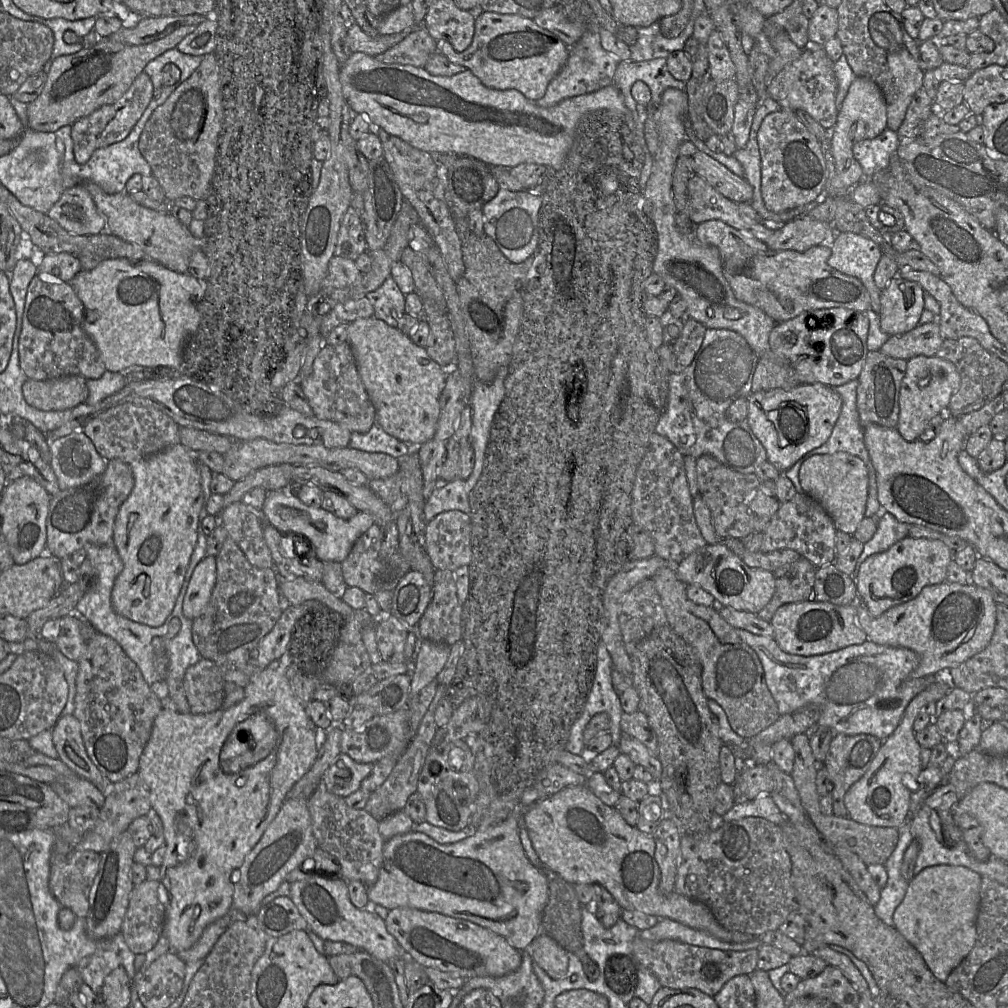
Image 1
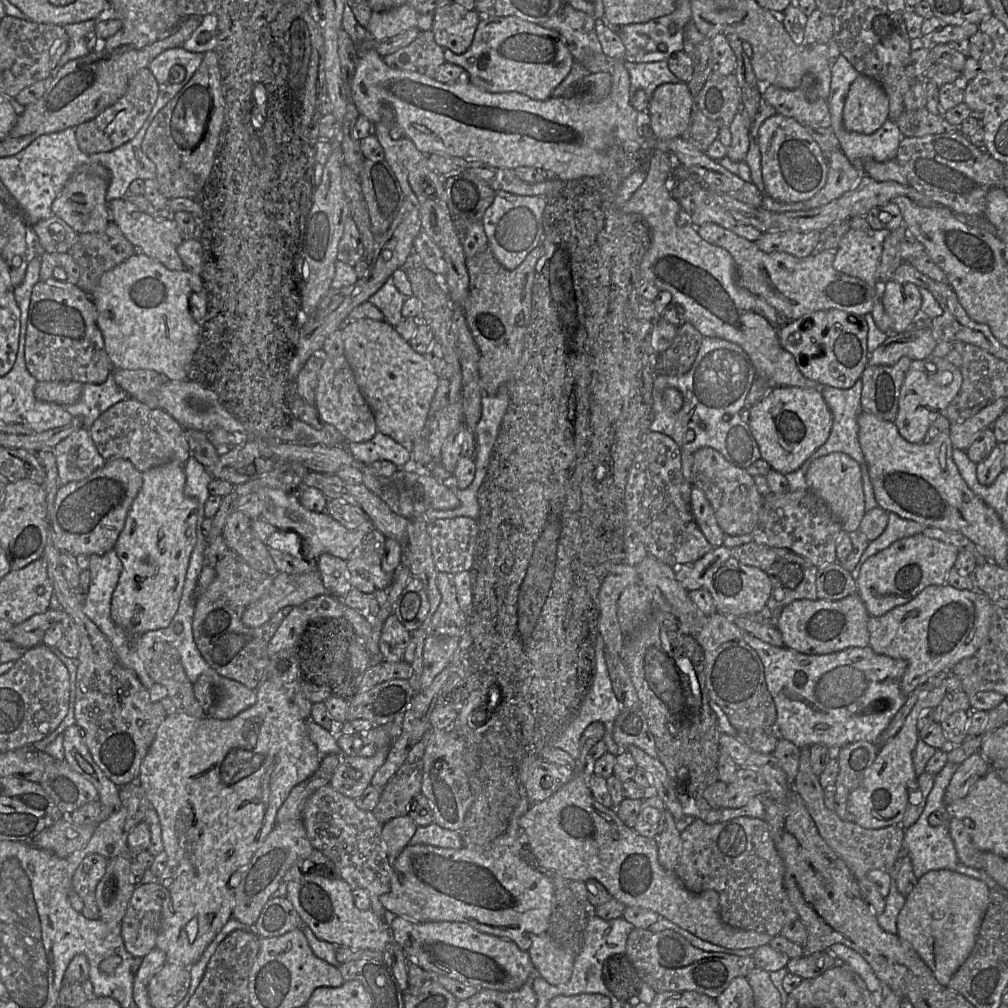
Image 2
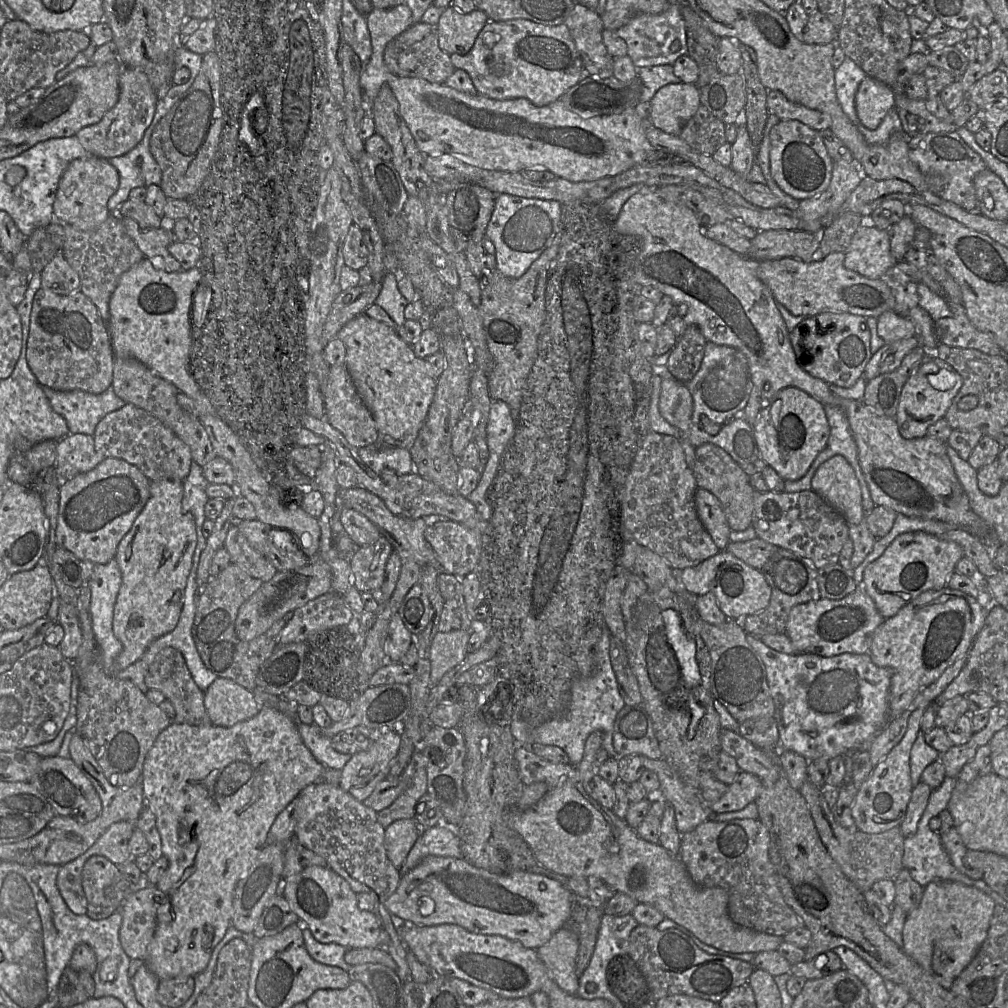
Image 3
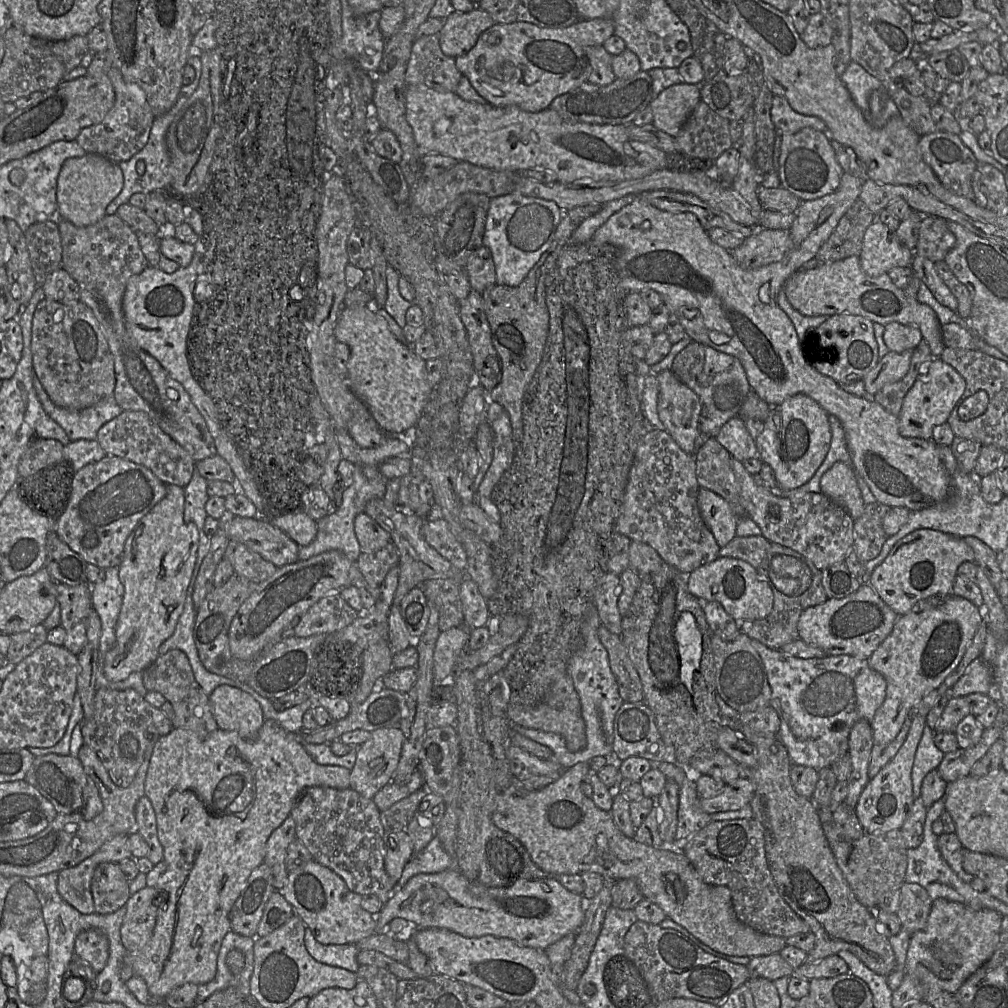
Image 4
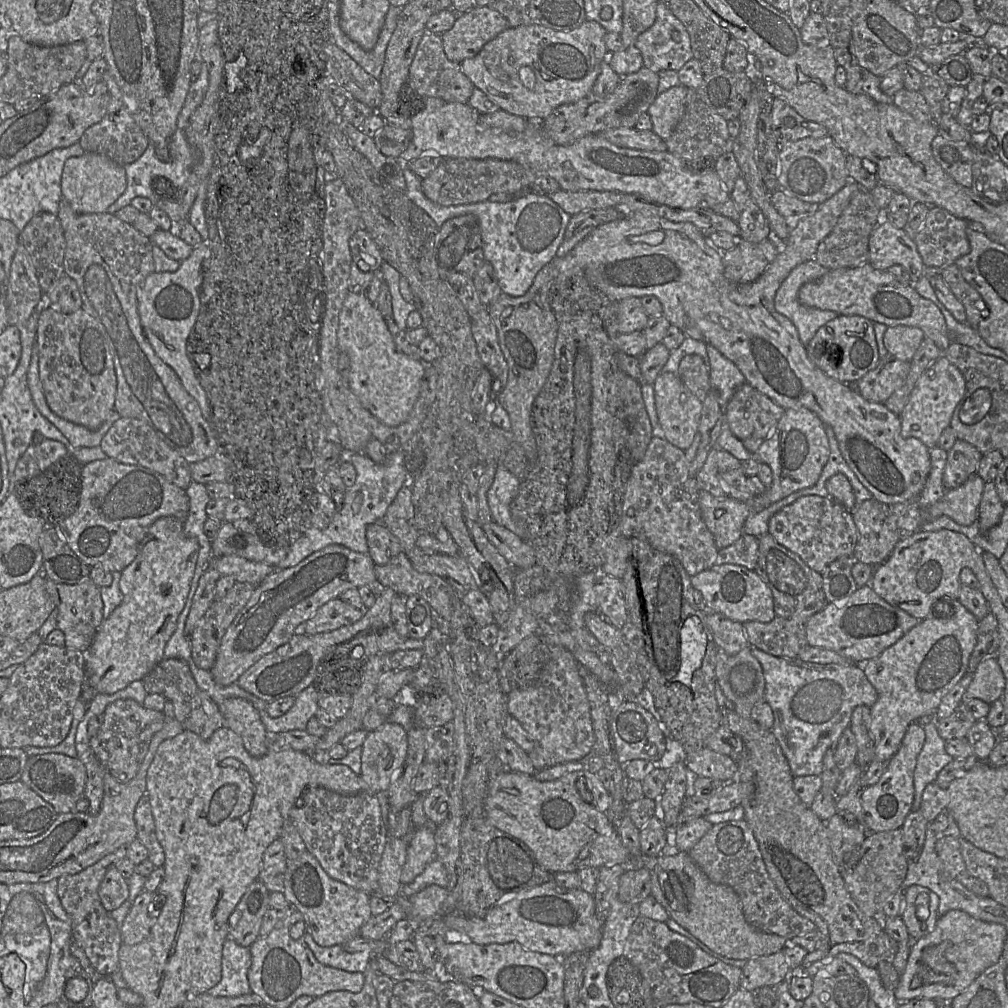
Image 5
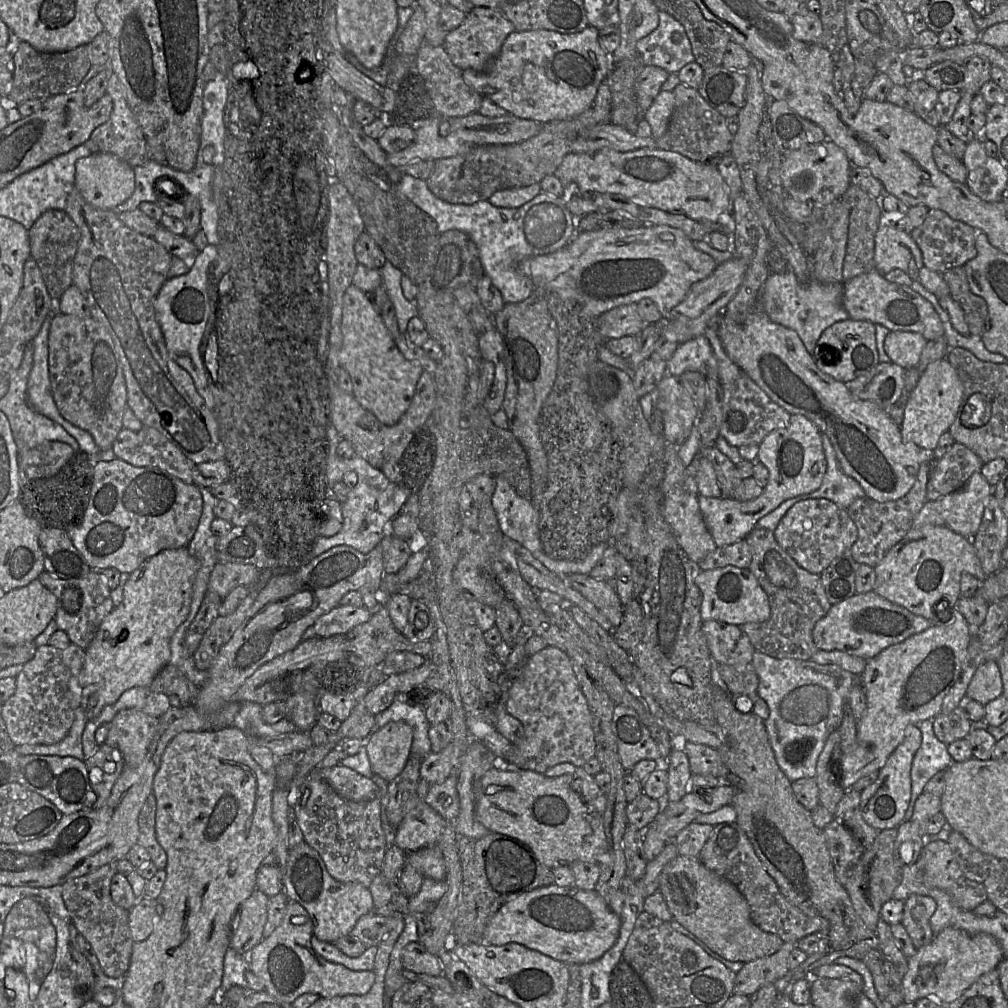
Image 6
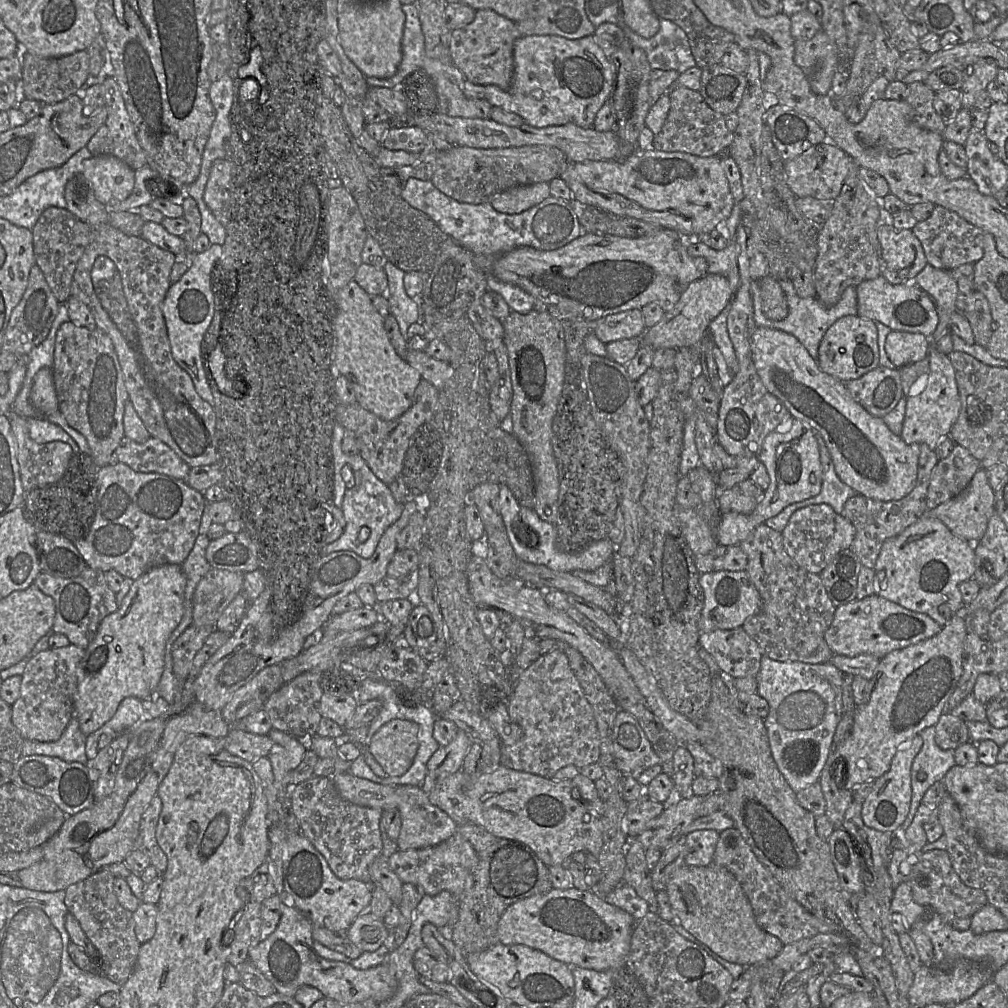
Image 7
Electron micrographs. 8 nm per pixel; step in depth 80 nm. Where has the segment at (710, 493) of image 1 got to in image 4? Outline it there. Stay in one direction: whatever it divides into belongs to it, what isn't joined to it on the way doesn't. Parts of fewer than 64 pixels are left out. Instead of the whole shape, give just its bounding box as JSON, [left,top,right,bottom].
[694,437,748,517]

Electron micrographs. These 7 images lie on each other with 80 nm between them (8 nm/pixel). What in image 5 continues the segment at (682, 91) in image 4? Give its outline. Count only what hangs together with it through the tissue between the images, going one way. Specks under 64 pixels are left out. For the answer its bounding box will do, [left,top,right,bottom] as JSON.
[648,85,688,141]

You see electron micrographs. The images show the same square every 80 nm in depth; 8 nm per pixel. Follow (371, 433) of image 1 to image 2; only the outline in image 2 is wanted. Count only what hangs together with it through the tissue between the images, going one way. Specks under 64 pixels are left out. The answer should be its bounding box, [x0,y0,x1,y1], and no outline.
[345,431,411,470]

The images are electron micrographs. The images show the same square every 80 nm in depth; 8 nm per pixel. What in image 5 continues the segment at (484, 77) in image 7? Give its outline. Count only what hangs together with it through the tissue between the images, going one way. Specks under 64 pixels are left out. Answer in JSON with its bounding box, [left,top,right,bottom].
[441,6,508,64]

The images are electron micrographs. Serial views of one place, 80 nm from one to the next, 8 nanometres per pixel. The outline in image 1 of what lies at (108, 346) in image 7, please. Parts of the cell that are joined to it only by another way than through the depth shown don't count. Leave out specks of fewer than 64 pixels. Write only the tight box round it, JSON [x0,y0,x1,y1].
[18,274,106,380]

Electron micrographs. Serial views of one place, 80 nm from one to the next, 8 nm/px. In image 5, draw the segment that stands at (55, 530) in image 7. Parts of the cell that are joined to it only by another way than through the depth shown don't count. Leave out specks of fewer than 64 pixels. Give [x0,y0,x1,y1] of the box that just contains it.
[9,453,83,527]

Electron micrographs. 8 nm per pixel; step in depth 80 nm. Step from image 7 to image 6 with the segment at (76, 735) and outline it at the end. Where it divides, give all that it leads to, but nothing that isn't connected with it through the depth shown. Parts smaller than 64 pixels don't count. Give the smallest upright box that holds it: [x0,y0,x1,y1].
[15,706,87,760]

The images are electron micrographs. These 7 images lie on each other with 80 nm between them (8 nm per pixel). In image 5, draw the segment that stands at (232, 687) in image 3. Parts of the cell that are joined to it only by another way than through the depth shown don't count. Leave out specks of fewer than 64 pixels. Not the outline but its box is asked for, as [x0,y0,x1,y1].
[217,698,269,756]

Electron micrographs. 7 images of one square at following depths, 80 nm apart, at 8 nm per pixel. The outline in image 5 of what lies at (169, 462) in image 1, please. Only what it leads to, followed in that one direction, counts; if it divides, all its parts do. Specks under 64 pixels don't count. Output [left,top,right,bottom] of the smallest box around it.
[85,516,199,694]

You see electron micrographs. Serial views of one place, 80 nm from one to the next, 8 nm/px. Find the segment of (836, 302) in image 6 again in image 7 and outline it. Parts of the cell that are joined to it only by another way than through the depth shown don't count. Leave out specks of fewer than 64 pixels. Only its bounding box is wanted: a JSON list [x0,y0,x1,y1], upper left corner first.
[751,280,858,360]

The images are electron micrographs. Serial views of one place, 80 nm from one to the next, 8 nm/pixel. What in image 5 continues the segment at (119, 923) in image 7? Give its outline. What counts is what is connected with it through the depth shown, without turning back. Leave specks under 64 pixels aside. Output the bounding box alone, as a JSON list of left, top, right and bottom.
[57,846,127,975]

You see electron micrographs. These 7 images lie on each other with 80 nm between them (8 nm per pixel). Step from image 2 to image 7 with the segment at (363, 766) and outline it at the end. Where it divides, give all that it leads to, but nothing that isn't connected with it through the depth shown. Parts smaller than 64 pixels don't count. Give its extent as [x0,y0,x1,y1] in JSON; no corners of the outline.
[368,719,419,777]

